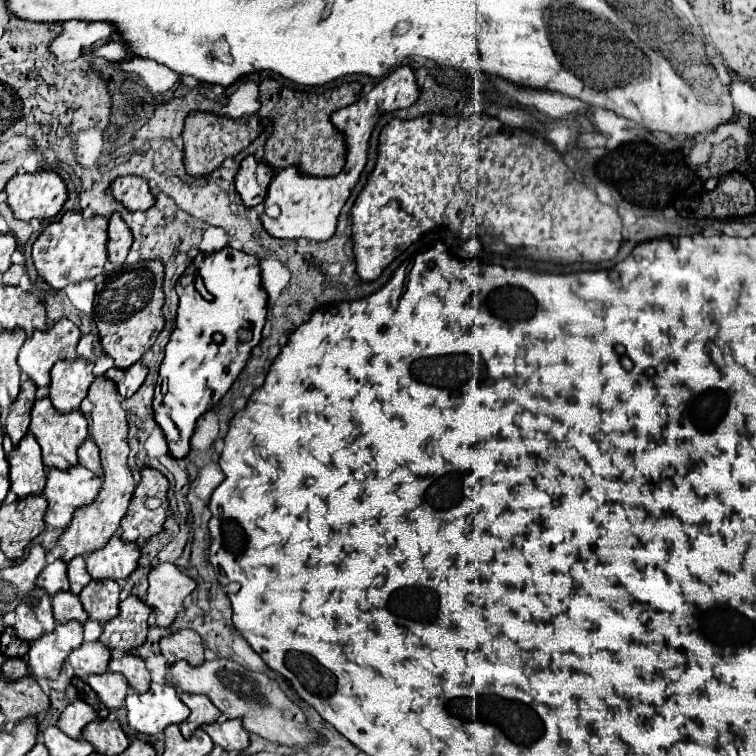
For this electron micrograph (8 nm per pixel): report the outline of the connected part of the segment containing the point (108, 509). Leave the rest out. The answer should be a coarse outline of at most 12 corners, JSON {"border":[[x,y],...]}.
{"border":[[95,376],[91,438],[103,488],[59,538],[59,560],[89,558],[119,530],[135,480],[117,386]]}

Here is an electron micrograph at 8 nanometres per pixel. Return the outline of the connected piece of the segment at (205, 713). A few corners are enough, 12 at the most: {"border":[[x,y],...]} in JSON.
{"border":[[181,694],[191,710],[179,726],[189,738],[203,724],[217,722],[221,712],[205,694]]}

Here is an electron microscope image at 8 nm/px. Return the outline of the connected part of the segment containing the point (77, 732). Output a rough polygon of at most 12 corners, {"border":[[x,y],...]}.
{"border":[[83,700],[71,702],[57,728],[81,738],[97,712]]}

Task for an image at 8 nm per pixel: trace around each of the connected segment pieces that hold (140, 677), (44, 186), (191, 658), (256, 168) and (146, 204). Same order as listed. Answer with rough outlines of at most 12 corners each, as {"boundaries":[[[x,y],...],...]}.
{"boundaries":[[[125,654],[111,660],[109,670],[123,674],[139,694],[151,686],[145,662]],[[47,170],[13,176],[5,192],[25,222],[55,216],[65,182]],[[193,630],[159,642],[167,664],[203,664],[203,642]],[[253,156],[241,162],[235,186],[249,208],[263,204],[273,168]],[[139,176],[111,182],[113,198],[129,212],[145,212],[155,202]]]}

